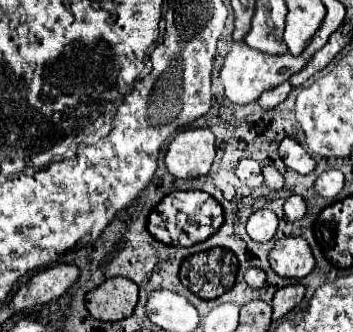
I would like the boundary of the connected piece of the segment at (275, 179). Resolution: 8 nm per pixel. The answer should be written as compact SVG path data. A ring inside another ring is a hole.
M264 166L262 172L264 172L264 178L266 178L266 186L270 190L282 190L284 178L282 178L282 174L274 166Z

